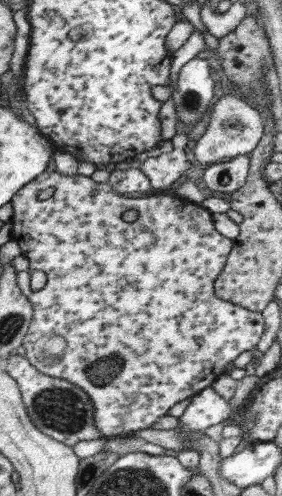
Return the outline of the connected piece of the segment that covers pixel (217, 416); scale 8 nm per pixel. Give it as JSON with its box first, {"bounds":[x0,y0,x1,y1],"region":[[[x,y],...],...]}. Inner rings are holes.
{"bounds":[178,386,232,432],"region":[[[207,386],[190,397],[178,423],[181,423],[183,429],[189,429],[189,432],[201,432],[206,427],[230,420],[232,412],[227,400],[219,396],[211,386]]]}

